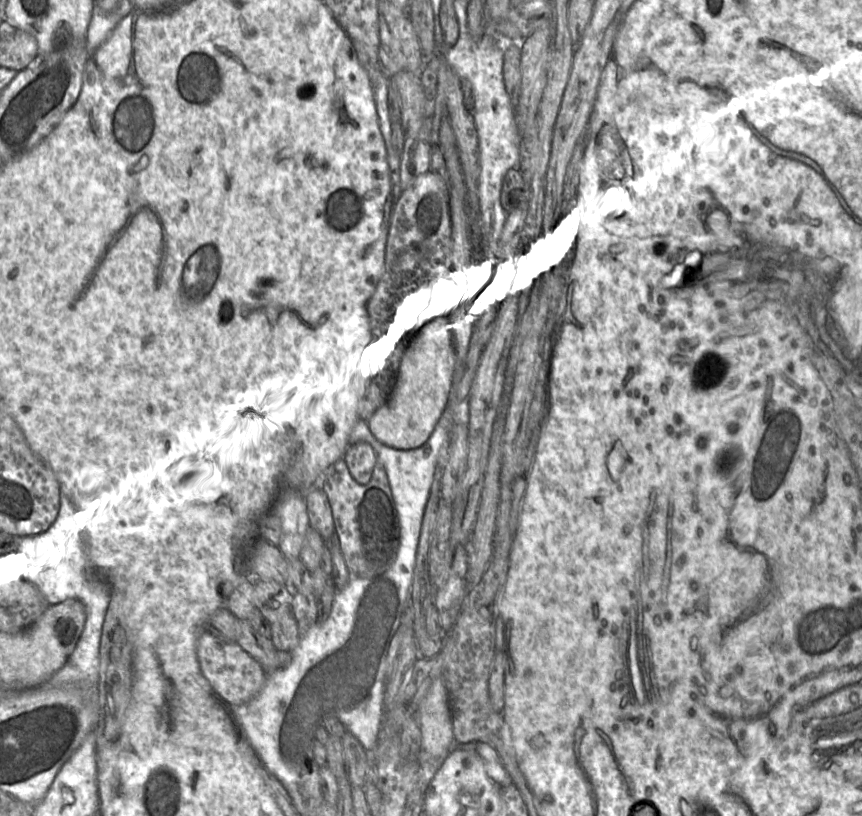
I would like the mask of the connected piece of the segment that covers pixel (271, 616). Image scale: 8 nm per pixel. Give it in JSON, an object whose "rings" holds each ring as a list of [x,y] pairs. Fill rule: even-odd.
{"rings":[[[282,585],[282,592],[272,596],[259,610],[270,624],[269,638],[276,650],[291,652],[302,634],[292,610],[290,595],[284,587]]]}

